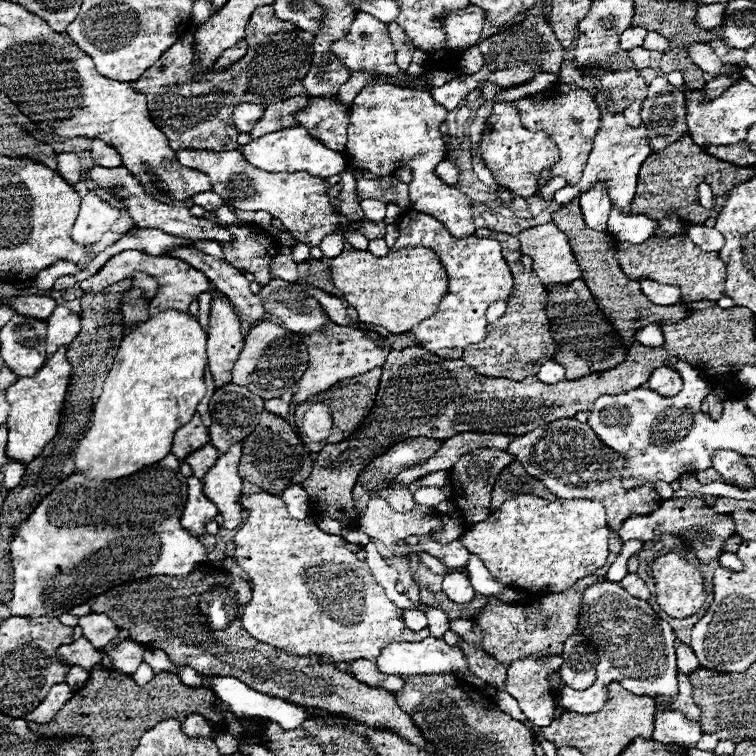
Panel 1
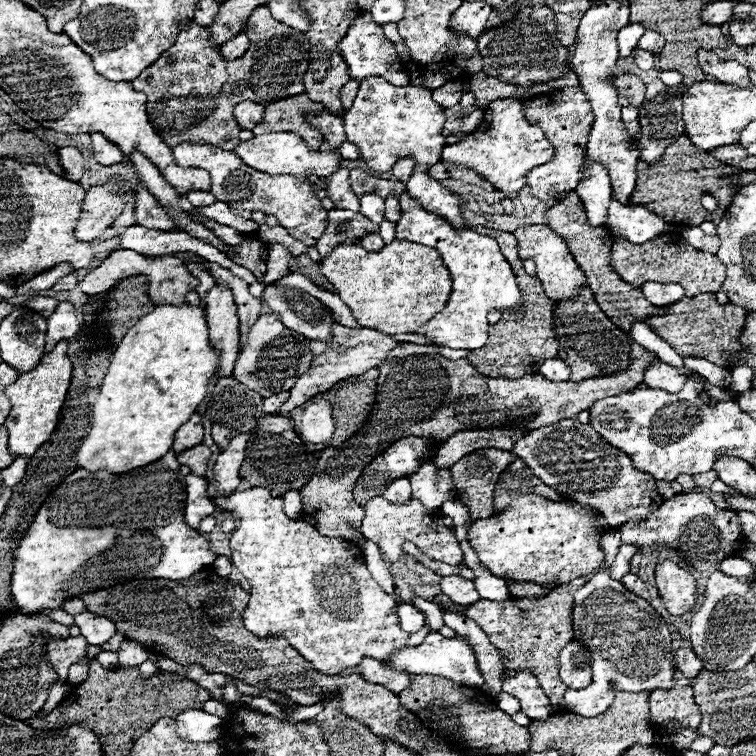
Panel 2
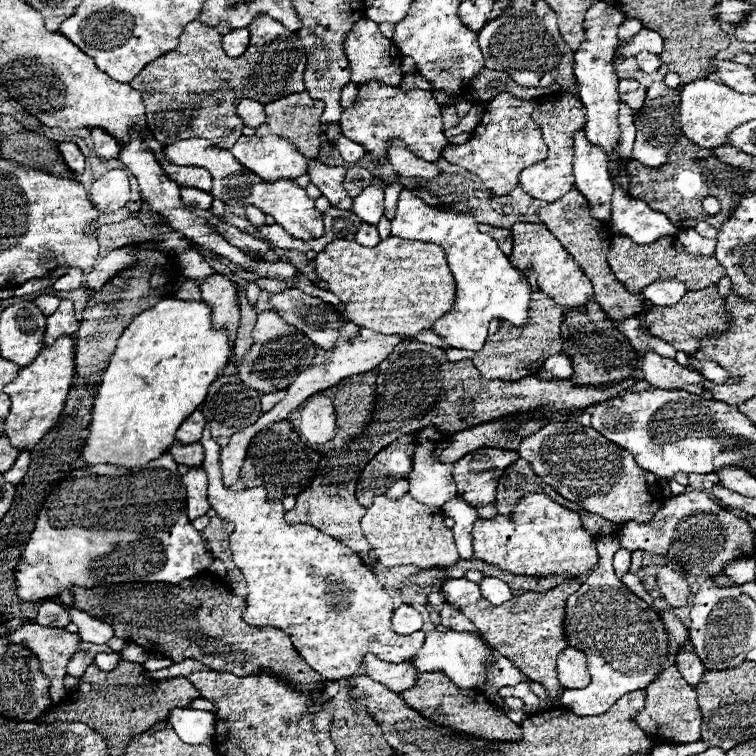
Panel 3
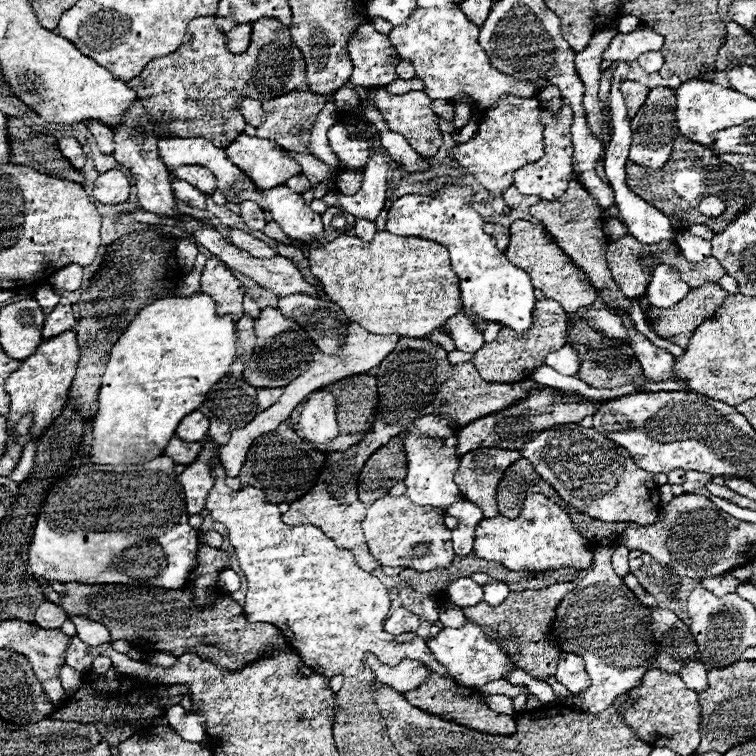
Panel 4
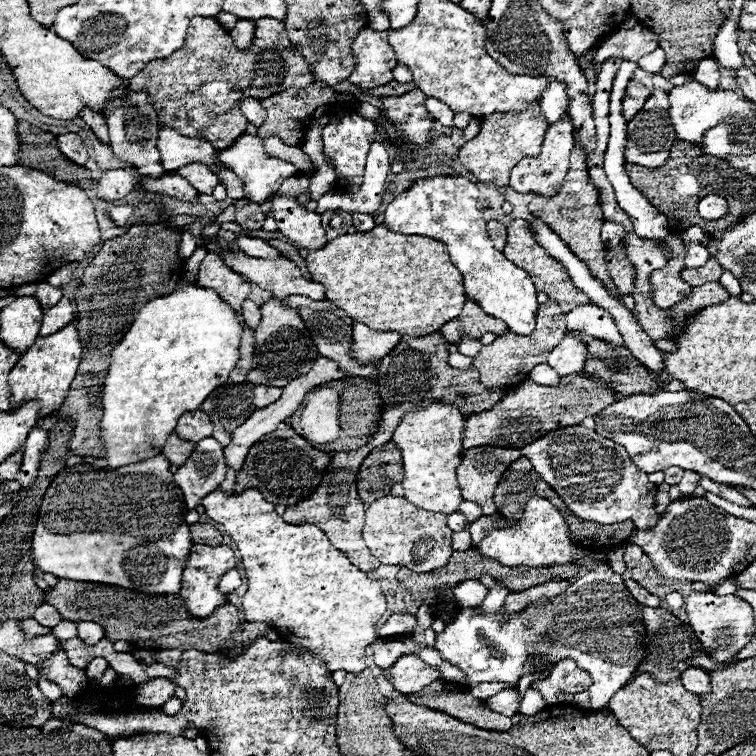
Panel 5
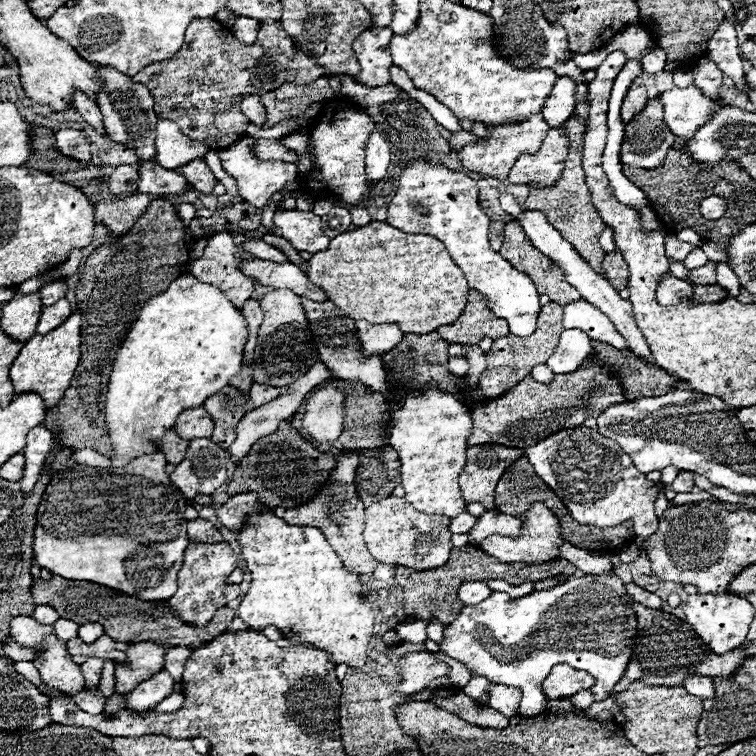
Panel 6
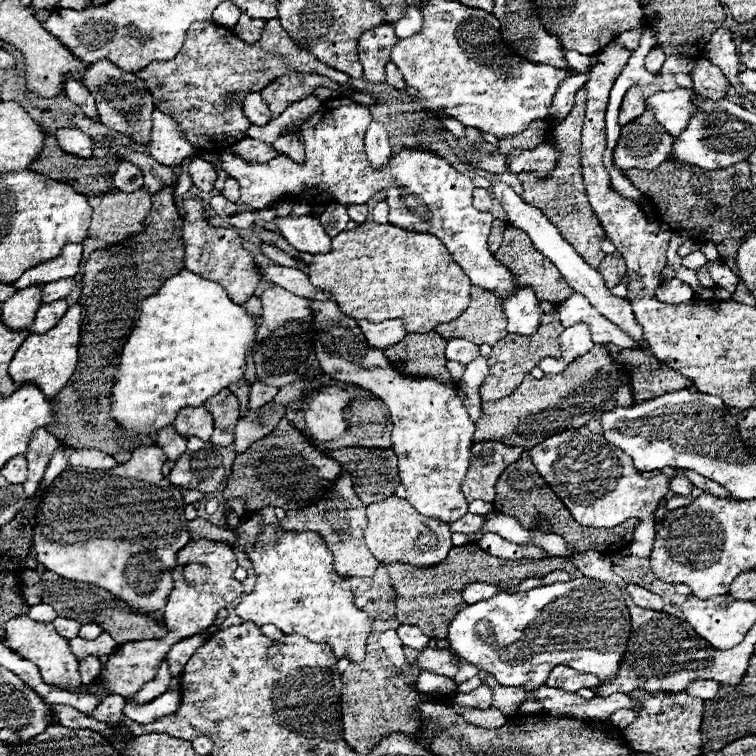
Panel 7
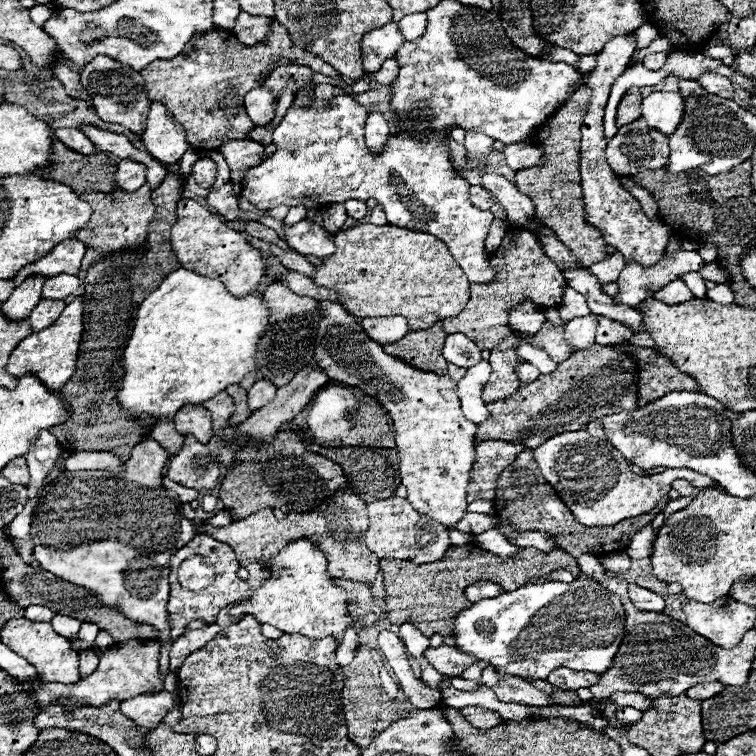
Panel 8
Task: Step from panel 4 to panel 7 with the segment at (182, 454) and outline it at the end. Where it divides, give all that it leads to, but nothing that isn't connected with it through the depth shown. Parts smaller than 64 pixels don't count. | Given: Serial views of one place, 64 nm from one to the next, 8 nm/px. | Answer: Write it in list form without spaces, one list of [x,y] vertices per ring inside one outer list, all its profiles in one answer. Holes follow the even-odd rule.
[[[166,426],[158,432],[158,446],[164,450],[170,462],[176,462],[186,452],[186,438],[182,438],[174,426]]]

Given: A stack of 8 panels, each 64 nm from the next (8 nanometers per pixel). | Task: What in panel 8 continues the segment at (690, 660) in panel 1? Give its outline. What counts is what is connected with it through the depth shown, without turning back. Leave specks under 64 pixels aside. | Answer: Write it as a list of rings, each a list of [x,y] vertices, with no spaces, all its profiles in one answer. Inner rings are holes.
[[[704,682],[698,686],[692,686],[690,690],[686,690],[686,694],[694,700],[706,700],[706,698],[714,698],[716,694],[720,694],[724,688],[724,684],[720,682]]]

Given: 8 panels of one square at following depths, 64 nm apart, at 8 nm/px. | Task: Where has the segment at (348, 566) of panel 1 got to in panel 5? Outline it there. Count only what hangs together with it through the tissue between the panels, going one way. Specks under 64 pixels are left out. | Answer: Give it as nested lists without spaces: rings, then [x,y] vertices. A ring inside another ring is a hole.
[[[220,486],[202,498],[206,514],[224,524],[226,534],[240,550],[242,568],[248,576],[248,590],[242,602],[246,622],[270,624],[282,638],[292,638],[292,644],[326,662],[330,672],[346,670],[360,674],[366,668],[366,648],[372,646],[374,662],[380,668],[390,668],[398,658],[414,654],[428,666],[440,670],[442,680],[464,684],[464,674],[442,660],[428,646],[420,646],[410,636],[380,636],[376,624],[386,612],[386,596],[380,582],[358,570],[342,550],[336,550],[328,536],[314,524],[292,526],[276,514],[274,504],[266,502],[260,490],[248,488],[241,494],[226,494]]]

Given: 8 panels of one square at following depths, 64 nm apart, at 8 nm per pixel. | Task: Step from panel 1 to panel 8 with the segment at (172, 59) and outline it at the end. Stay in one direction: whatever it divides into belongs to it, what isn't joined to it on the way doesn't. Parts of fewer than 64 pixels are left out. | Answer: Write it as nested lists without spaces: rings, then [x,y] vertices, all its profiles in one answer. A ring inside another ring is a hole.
[[[240,12],[232,30],[234,36],[224,36],[222,28],[208,30],[204,34],[194,34],[176,58],[156,60],[140,72],[146,82],[148,98],[164,104],[168,112],[184,126],[186,140],[192,148],[218,150],[230,140],[248,138],[248,132],[255,128],[255,124],[242,106],[242,96],[262,86],[264,78],[270,76],[272,70],[276,70],[280,64],[308,66],[324,76],[342,78],[330,64],[318,60],[306,50],[296,48],[280,22],[274,20],[272,28],[270,22],[270,18],[254,18],[252,14]]]

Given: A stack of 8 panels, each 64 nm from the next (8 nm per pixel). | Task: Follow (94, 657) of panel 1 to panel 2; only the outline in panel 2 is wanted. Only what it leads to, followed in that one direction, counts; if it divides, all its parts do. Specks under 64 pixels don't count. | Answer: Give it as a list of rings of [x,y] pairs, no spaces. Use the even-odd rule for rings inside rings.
[[[84,636],[66,638],[66,640],[50,640],[48,642],[48,662],[60,676],[60,682],[66,680],[66,672],[70,664],[82,662],[88,656],[88,642]]]

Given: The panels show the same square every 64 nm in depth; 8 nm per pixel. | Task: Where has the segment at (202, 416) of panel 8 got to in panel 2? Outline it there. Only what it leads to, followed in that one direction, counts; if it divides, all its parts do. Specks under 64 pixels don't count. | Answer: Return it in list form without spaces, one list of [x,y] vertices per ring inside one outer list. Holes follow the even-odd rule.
[[[194,414],[184,426],[178,428],[172,450],[176,454],[180,454],[180,450],[188,450],[190,446],[198,446],[198,444],[202,444],[202,440],[204,440],[202,418],[200,418],[200,414]]]

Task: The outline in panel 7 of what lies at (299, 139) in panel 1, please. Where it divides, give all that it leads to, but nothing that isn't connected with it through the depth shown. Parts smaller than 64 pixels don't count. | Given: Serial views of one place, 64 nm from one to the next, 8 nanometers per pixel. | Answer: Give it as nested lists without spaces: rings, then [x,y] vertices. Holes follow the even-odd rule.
[[[335,98],[321,106],[304,124],[292,130],[292,134],[300,134],[306,144],[304,166],[292,162],[288,156],[280,156],[266,163],[246,162],[230,150],[220,154],[222,166],[228,176],[238,180],[242,192],[240,200],[254,210],[262,210],[266,204],[298,196],[308,198],[312,206],[318,202],[338,202],[344,206],[364,204],[376,192],[388,190],[386,202],[390,206],[390,224],[408,232],[424,232],[440,238],[470,282],[494,292],[504,302],[502,312],[508,318],[508,330],[520,336],[534,334],[544,312],[538,312],[540,306],[534,290],[528,286],[516,290],[514,274],[488,250],[488,234],[494,218],[490,212],[480,212],[472,206],[474,182],[456,172],[436,154],[420,150],[402,150],[388,162],[384,170],[374,172],[364,150],[364,136],[370,121],[371,113],[366,107],[348,98]]]

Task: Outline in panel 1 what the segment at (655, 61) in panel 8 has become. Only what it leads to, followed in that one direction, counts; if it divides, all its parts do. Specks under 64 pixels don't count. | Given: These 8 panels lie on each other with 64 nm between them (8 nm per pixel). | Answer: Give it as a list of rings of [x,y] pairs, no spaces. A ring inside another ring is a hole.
[[[632,48],[632,50],[628,50],[628,58],[636,64],[636,68],[640,70],[640,68],[648,68],[650,66],[650,52],[648,50],[644,50],[644,48]]]

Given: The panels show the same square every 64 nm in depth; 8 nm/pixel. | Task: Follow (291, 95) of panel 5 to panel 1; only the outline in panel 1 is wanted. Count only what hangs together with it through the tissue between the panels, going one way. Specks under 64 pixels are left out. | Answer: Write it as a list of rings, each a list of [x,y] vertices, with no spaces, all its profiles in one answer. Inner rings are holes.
[[[294,96],[294,98],[288,98],[288,100],[282,100],[282,102],[266,106],[264,116],[256,122],[256,126],[250,132],[252,138],[260,138],[260,136],[270,134],[274,130],[282,130],[286,126],[294,126],[296,124],[294,114],[302,106],[306,106],[306,102],[308,102],[306,96]]]

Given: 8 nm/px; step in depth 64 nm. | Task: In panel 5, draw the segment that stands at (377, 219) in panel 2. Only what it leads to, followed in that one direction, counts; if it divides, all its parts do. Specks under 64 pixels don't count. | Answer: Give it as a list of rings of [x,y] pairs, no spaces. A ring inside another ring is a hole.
[[[382,140],[372,142],[368,152],[366,172],[358,194],[340,194],[330,190],[318,200],[318,214],[326,210],[346,210],[350,214],[376,214],[386,192],[386,178],[390,174],[390,150]]]

